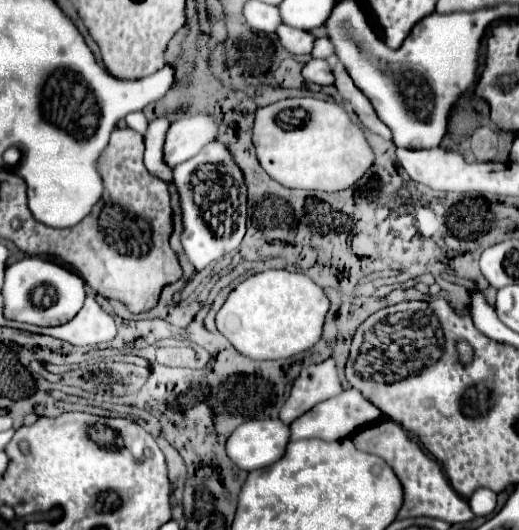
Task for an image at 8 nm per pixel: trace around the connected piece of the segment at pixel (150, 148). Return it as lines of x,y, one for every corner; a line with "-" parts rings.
156,119
150,123
148,133
144,135
144,163
148,171
160,177
162,181
172,181
172,169
166,167
166,163
162,161
162,145
164,145
164,135
168,125
170,125
168,119

